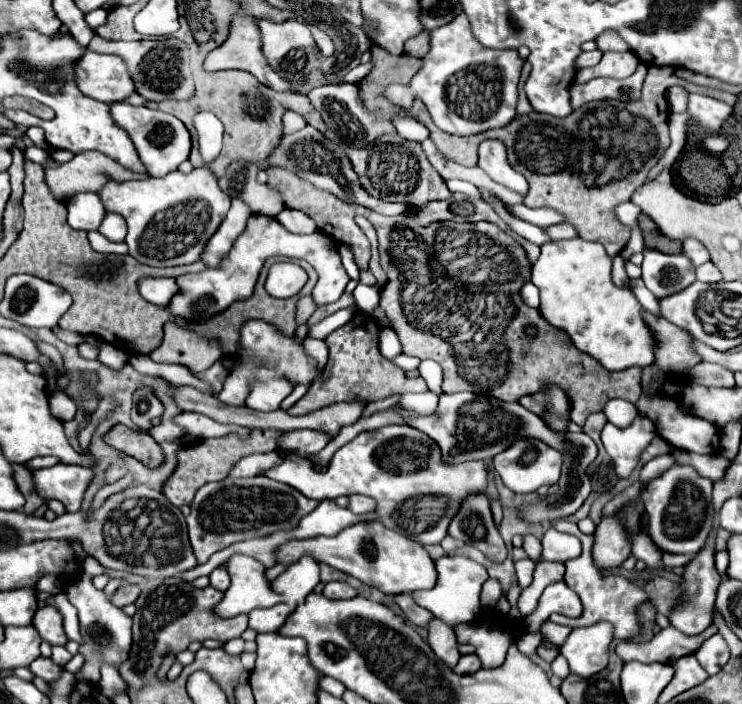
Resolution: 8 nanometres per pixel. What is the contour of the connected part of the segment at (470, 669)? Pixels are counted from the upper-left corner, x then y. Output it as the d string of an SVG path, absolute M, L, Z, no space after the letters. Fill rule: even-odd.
M463 655L457 661L457 665L453 667L453 671L459 673L459 675L469 675L469 673L475 673L479 669L481 669L481 661L479 661L477 655Z

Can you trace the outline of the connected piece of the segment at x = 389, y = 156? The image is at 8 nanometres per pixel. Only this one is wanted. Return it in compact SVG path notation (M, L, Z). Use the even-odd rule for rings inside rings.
M389 133L389 135L381 135L381 137L383 137L383 141L375 141L373 145L365 147L365 149L353 149L353 147L341 143L341 147L349 155L353 169L359 175L365 191L369 191L373 197L379 197L385 201L407 201L415 207L423 207L435 199L451 197L445 181L431 167L431 163L427 161L419 143L405 141L397 133Z

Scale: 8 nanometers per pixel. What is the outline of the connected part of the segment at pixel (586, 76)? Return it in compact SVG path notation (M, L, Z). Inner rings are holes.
M631 51L627 53L605 53L603 59L595 65L595 67L589 67L589 69L581 69L575 79L579 79L581 83L589 81L589 79L595 79L595 77L615 77L615 79L623 79L623 77L629 77L635 67L639 65L639 59L633 57Z

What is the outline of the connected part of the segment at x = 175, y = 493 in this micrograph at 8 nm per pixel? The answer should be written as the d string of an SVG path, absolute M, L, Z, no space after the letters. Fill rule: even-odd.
M253 429L253 433L247 439L239 439L237 435L227 435L227 437L215 437L215 439L205 439L205 441L197 441L193 445L185 445L179 451L179 465L177 471L173 473L173 477L167 481L165 485L165 495L167 499L175 505L191 505L195 493L199 487L203 487L209 481L221 481L229 475L229 469L233 469L233 465L245 457L245 455L253 455L253 453L269 453L277 449L277 439L279 439L281 431L273 431L273 429Z

